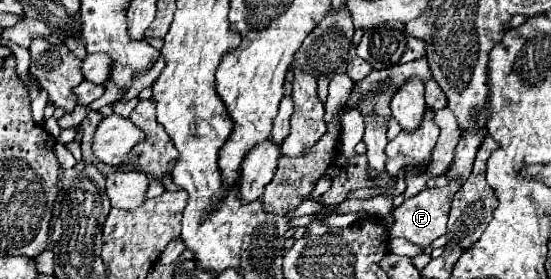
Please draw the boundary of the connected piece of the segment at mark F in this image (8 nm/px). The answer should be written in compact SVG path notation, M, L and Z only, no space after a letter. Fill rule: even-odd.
M451 180L447 186L443 188L425 188L423 192L407 198L401 206L393 208L393 218L395 224L391 226L389 234L391 236L401 236L413 244L417 244L419 248L427 248L431 246L431 242L435 238L439 238L441 234L445 234L447 230L447 216L449 216L449 208L453 202L455 192L461 188L461 180Z

